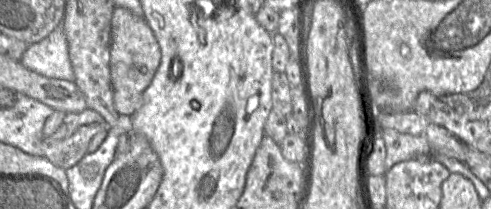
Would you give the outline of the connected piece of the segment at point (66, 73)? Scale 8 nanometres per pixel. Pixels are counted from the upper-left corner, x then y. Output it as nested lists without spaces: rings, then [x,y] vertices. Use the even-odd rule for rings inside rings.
[[[62,23],[41,41],[28,45],[20,62],[43,76],[74,82]]]

